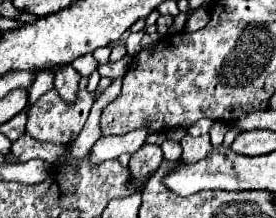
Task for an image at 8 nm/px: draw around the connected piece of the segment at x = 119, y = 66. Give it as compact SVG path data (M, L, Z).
M128 55L124 56L121 60L105 65L98 65L97 71L101 77L109 77L115 79L123 77L131 65L132 58Z

